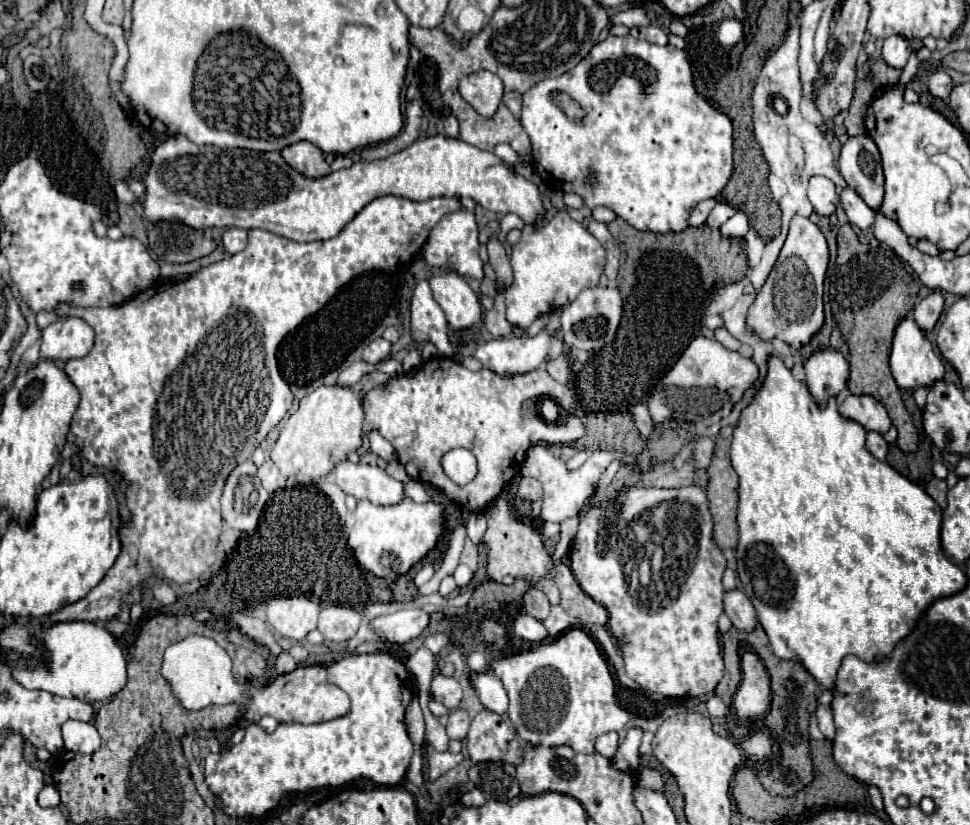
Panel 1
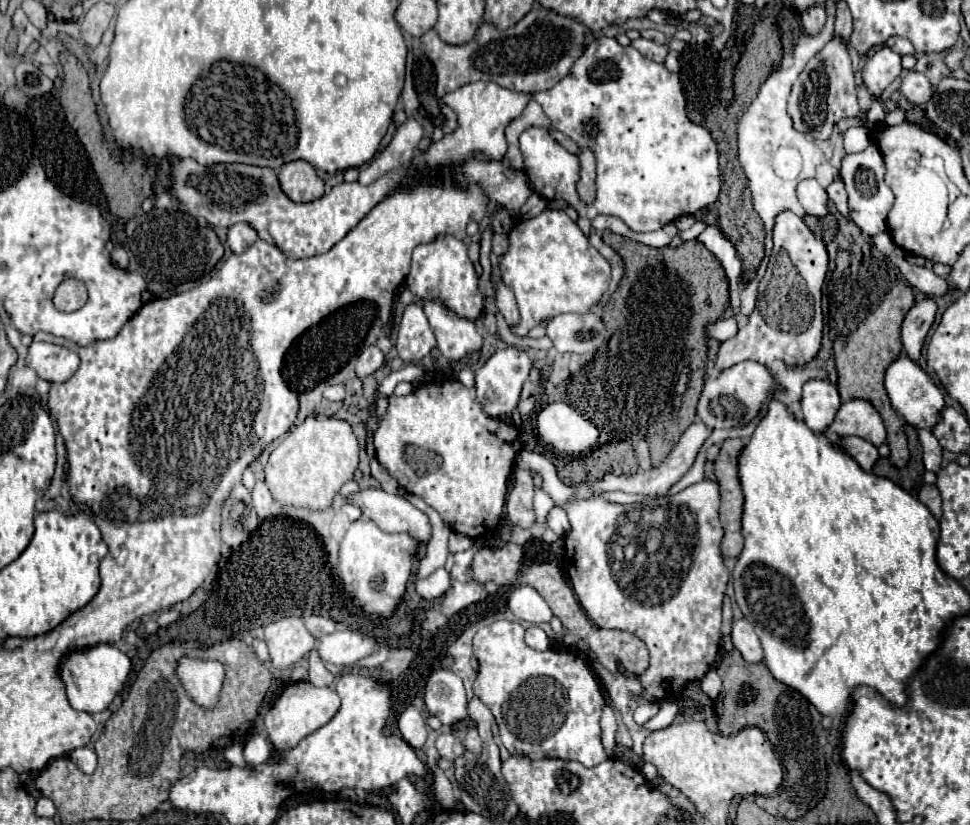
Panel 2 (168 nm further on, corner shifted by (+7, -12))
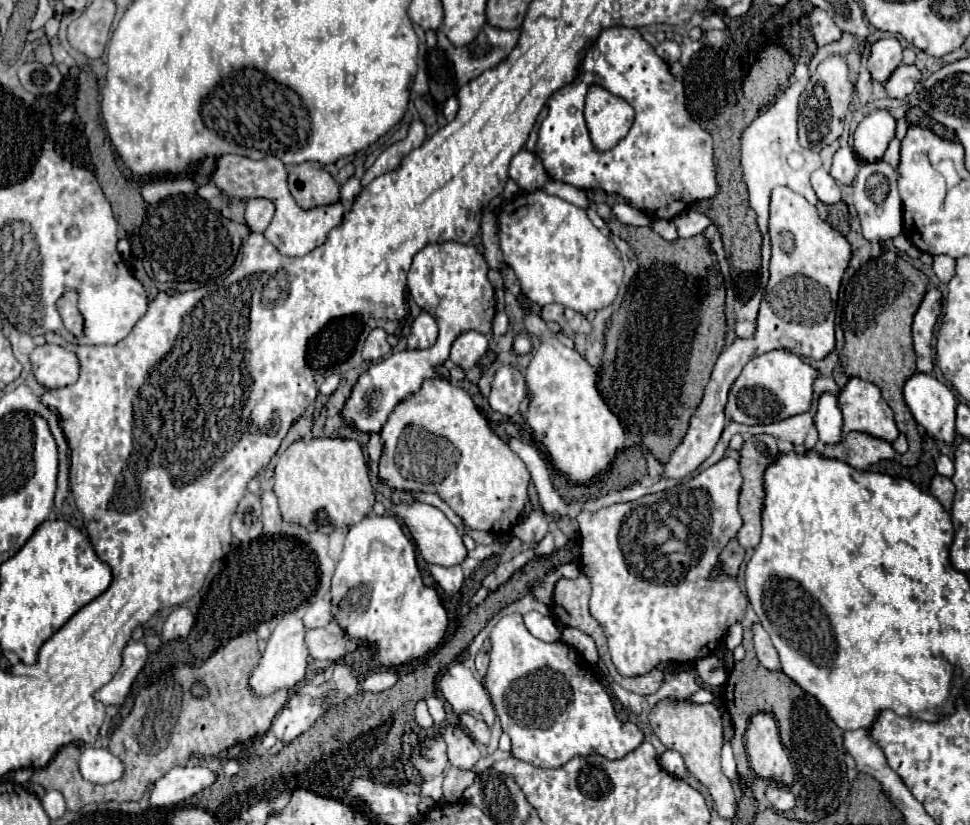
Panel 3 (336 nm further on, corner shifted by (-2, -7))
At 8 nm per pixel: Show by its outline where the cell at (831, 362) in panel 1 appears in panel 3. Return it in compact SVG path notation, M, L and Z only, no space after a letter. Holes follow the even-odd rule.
M822 394L818 402L816 414L816 430L820 434L822 444L838 444L842 436L842 412L838 408L838 400L832 394Z

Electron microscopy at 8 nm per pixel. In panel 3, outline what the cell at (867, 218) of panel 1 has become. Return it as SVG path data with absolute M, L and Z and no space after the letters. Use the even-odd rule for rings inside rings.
M848 146L838 148L834 154L834 160L832 160L830 176L836 182L852 184L856 178L856 172L858 172L858 160L856 160L856 154L852 152L852 148L848 148Z

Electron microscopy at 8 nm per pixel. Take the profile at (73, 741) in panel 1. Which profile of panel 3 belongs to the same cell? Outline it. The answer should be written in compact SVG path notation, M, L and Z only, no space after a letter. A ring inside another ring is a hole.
M86 748L80 754L80 772L92 784L108 784L122 776L124 764L108 748Z

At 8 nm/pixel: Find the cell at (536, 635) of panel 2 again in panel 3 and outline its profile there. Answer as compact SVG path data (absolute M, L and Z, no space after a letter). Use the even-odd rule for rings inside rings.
M532 610L532 612L524 614L524 624L526 624L526 628L530 630L532 636L536 636L544 642L560 640L560 630L558 630L556 622L546 614L540 614L540 612Z

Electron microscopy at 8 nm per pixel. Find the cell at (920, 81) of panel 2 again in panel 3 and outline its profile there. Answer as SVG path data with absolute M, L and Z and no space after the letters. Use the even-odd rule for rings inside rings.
M900 64L900 68L896 68L896 72L892 72L892 76L884 82L884 88L886 88L886 94L890 98L904 98L908 96L916 84L920 82L920 70L916 66L906 66L906 64Z

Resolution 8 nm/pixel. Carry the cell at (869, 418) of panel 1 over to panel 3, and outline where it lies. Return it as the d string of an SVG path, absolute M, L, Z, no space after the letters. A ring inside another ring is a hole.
M850 378L838 394L838 406L844 416L842 432L864 432L886 442L898 438L894 428L894 412L882 400L878 386L862 378Z

